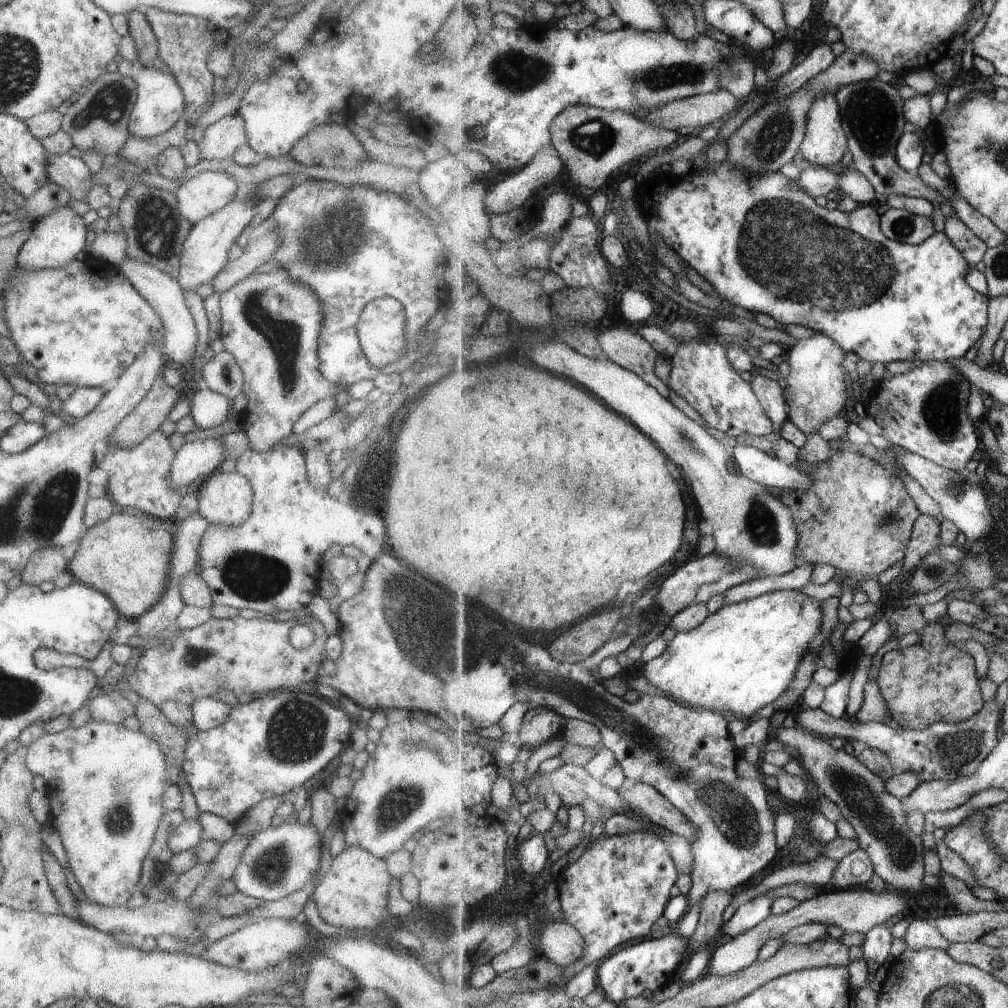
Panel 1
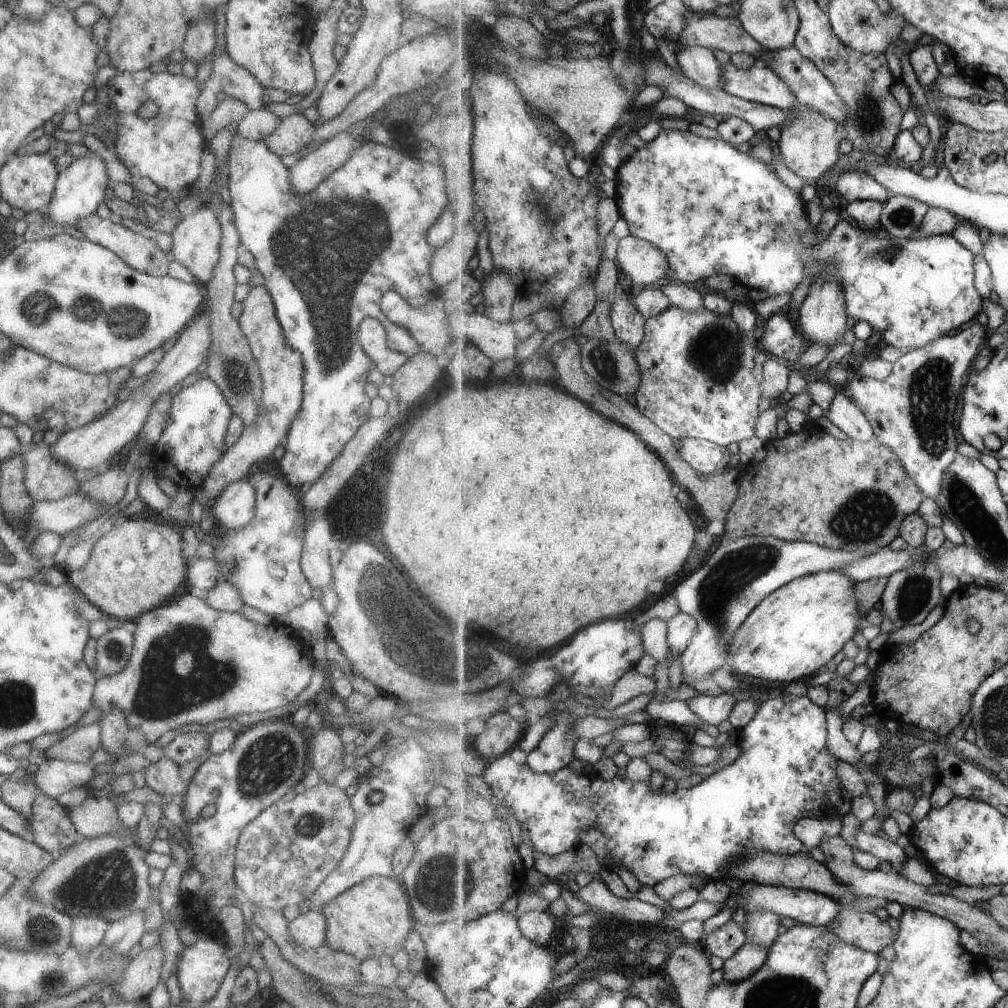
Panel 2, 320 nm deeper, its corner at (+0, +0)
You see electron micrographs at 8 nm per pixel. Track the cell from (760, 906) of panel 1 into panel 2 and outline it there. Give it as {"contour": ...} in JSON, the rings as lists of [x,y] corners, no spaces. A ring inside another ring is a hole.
{"contour":[[[729,920],[727,924],[711,933],[705,942],[709,956],[719,956],[723,961],[731,958],[737,951],[748,942],[748,936],[743,925],[735,924]]]}

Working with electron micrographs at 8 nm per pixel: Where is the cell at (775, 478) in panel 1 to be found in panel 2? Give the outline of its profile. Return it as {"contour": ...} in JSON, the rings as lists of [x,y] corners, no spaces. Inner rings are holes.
{"contour":[[[679,439],[678,451],[700,475],[725,471],[729,464],[729,450],[705,439]]]}

